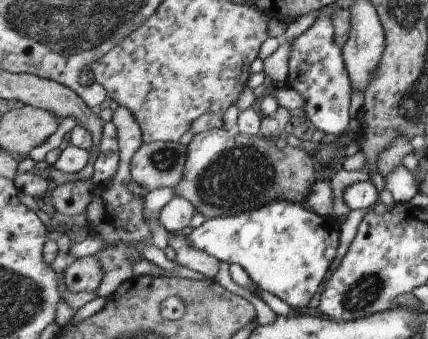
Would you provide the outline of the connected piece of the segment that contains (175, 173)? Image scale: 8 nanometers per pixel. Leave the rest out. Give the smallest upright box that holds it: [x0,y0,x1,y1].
[128,142,185,191]

